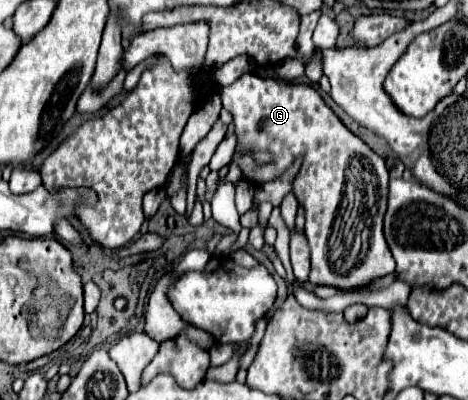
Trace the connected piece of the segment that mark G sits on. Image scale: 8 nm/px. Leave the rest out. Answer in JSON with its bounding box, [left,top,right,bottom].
[221,73,395,289]

